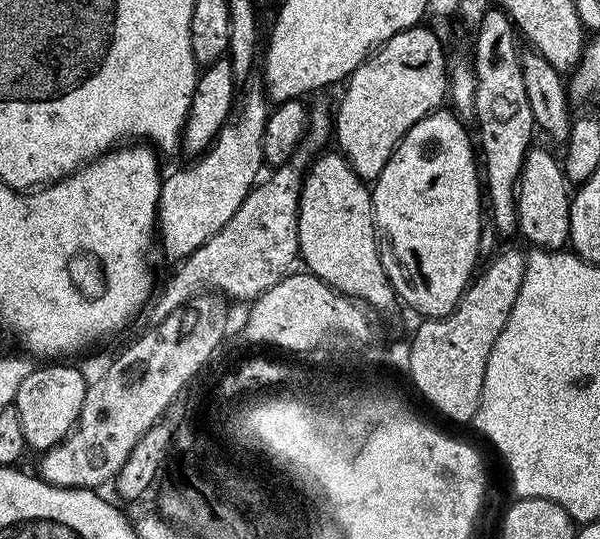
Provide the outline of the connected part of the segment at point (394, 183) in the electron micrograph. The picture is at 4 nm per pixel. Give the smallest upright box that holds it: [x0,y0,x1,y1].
[371,111,483,318]

